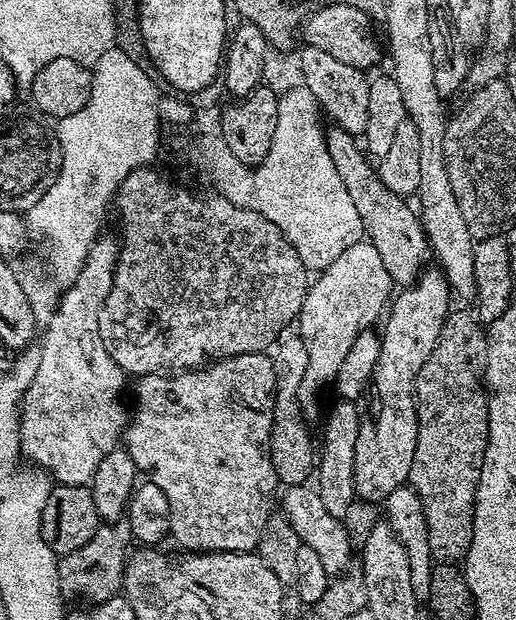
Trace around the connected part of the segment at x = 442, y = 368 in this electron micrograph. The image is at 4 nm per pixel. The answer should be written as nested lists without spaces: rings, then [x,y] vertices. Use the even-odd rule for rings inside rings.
[[[449,310],[438,345],[434,345],[434,353],[426,357],[426,365],[418,369],[416,378],[418,445],[414,449],[408,483],[422,501],[430,533],[430,553],[436,563],[456,563],[468,554],[474,529],[476,486],[488,444],[488,392],[484,381],[488,337],[479,318],[471,310],[468,311]]]

